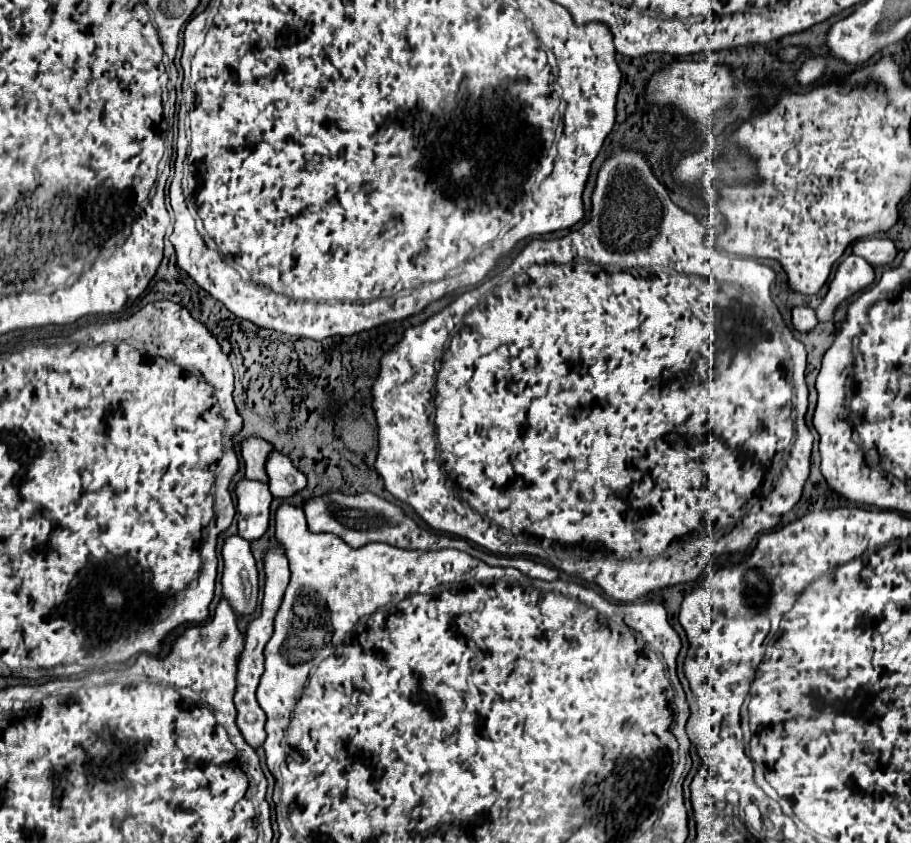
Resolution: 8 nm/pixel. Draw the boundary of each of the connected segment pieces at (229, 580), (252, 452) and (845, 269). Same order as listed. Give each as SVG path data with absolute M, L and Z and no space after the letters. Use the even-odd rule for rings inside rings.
M239 535L227 537L225 543L223 543L223 549L221 549L221 557L223 557L223 563L225 563L225 569L223 569L223 593L229 597L229 603L237 613L243 613L243 615L253 613L255 599L257 599L257 567L255 567L255 559L251 555L251 549L249 549L249 541L241 539ZM247 585L251 587L249 597L245 595Z
M251 435L251 437L245 437L241 441L241 457L243 457L243 463L245 463L245 477L247 479L267 481L265 459L271 453L271 449L273 449L273 445L267 443L259 435Z
M849 255L847 259L843 259L841 265L837 267L833 281L829 283L829 291L827 291L825 299L817 307L819 321L829 321L833 317L835 307L841 301L849 299L853 293L865 289L873 281L875 281L875 271L865 259L861 259L857 255Z

